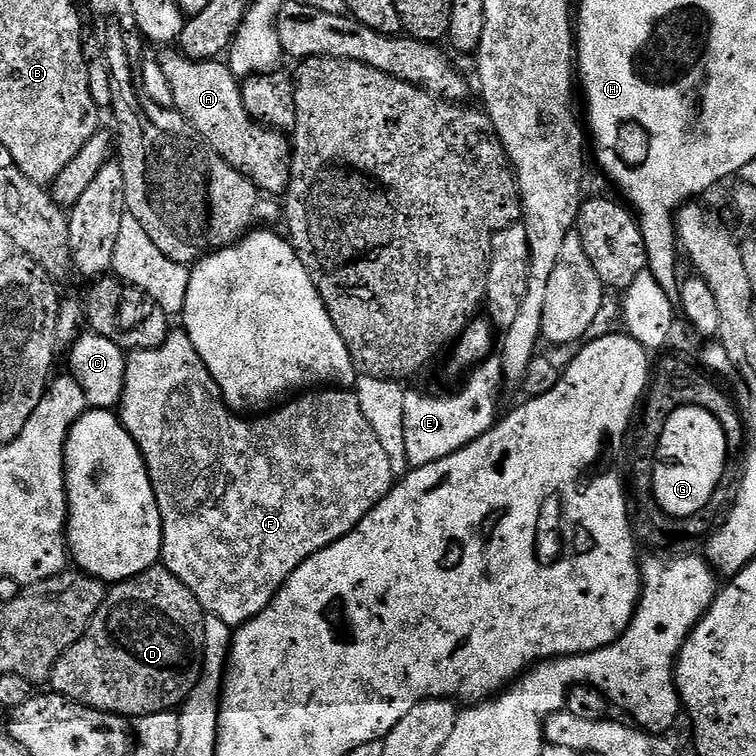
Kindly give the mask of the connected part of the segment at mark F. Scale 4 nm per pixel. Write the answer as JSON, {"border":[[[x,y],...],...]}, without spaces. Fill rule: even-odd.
{"border":[[[183,330],[171,333],[170,346],[132,352],[127,361],[124,393],[118,405],[118,415],[120,423],[132,435],[141,454],[144,455],[144,465],[148,468],[148,477],[156,495],[164,535],[163,567],[168,568],[170,574],[178,577],[195,594],[205,613],[217,615],[233,630],[262,614],[262,610],[266,610],[269,602],[276,597],[276,591],[288,581],[294,570],[298,570],[298,566],[302,566],[302,562],[306,562],[306,558],[318,554],[318,550],[338,542],[338,538],[353,532],[358,522],[362,522],[362,518],[366,518],[366,514],[370,514],[374,505],[392,489],[394,479],[390,461],[382,450],[382,445],[378,442],[370,423],[363,417],[355,391],[312,390],[259,418],[245,418],[233,412],[224,403],[220,387],[214,382],[212,375],[204,369],[198,350],[194,350],[194,342],[190,342],[187,332]]]}

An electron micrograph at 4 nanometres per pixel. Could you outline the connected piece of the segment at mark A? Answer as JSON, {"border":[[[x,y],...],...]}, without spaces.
{"border":[[[174,48],[161,49],[160,72],[170,90],[171,105],[213,152],[238,170],[265,195],[280,196],[288,188],[291,176],[291,143],[277,129],[257,124],[242,102],[239,79],[220,60],[192,61]]]}

